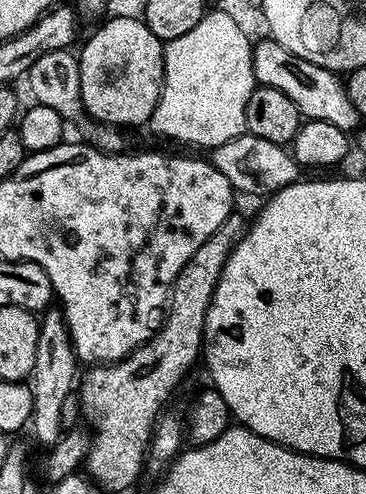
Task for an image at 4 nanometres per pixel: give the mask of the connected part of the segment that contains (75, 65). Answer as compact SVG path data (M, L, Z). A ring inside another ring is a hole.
M54 50L50 54L42 54L38 62L28 72L26 77L28 88L32 91L32 100L38 104L45 104L57 111L67 127L72 127L83 141L91 144L92 147L105 152L108 155L123 152L128 144L117 125L104 124L93 120L84 109L81 100L81 70L79 59L71 51Z

